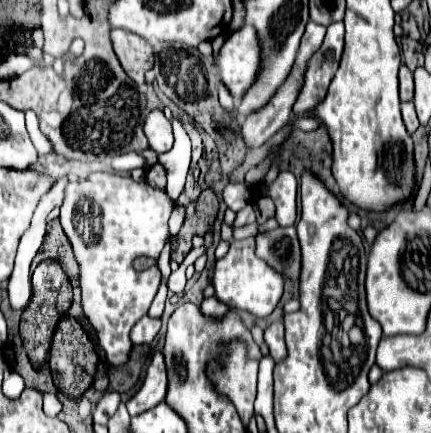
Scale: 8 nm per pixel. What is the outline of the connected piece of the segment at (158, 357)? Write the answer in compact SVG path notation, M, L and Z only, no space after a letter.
M153 351L141 389L127 401L129 415L139 415L161 403L165 399L165 391L167 391L167 371L163 355L161 351Z

